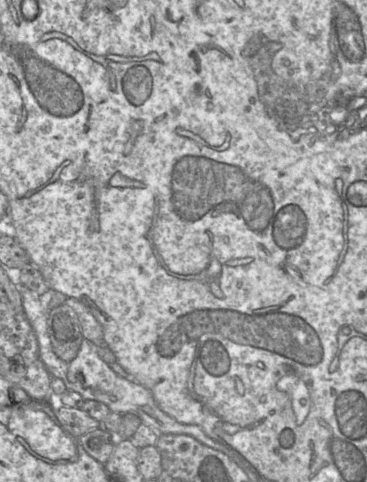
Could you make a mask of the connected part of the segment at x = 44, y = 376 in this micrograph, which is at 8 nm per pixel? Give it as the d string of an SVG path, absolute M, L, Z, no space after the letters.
M40 359L28 366L13 367L11 373L1 374L1 376L23 389L35 400L50 401L52 398L52 376Z

